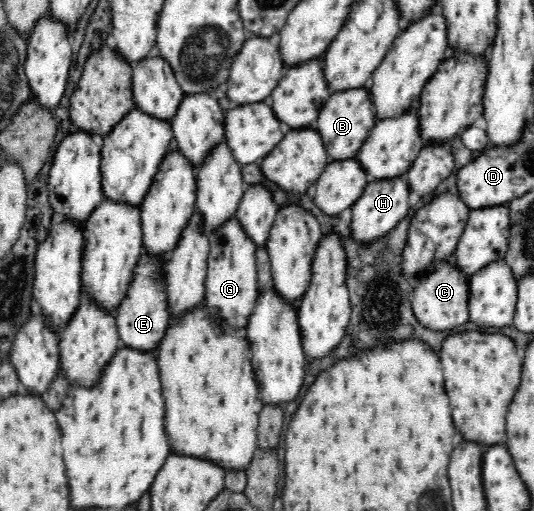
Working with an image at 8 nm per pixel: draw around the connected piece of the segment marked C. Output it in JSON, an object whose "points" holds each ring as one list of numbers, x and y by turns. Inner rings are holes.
{"points":[[450,259,434,273,425,275,415,284,412,292,412,311,416,321,428,331,452,331,462,327,468,320,469,284,452,267]]}

